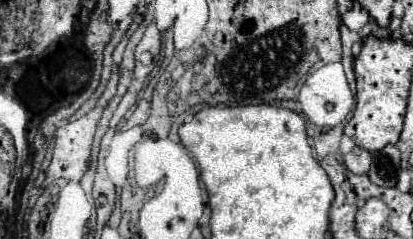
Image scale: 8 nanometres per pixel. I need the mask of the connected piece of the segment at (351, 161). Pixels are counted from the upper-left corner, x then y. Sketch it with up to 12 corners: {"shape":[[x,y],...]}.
{"shape":[[353,148],[345,166],[353,174],[367,174],[371,154]]}

